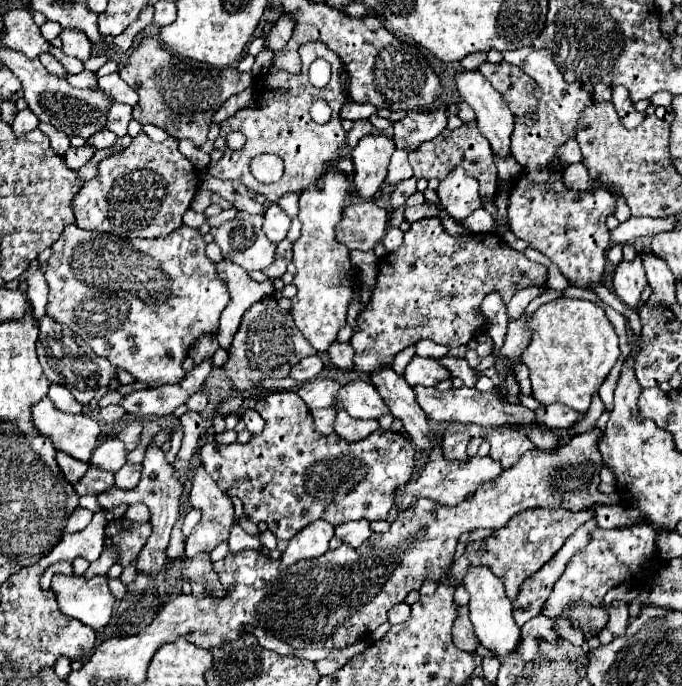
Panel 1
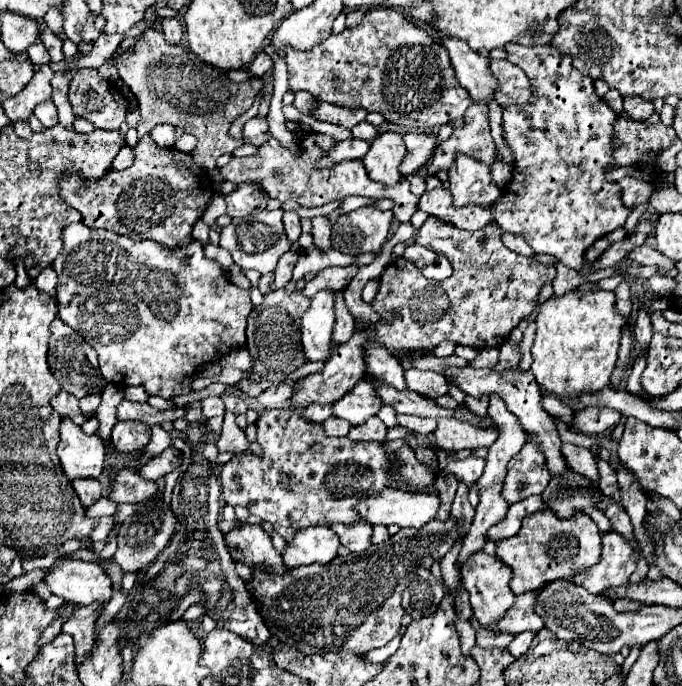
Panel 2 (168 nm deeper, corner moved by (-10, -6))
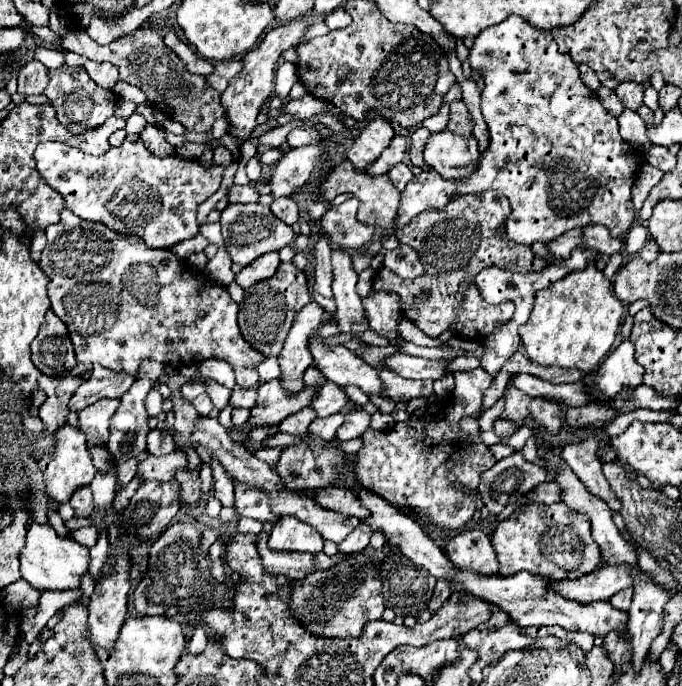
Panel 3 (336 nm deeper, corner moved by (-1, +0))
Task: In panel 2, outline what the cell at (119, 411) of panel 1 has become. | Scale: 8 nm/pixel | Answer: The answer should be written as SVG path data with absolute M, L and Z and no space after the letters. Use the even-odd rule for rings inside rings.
M128 420L128 422L116 422L112 430L112 444L122 452L142 450L150 442L150 426L144 422Z

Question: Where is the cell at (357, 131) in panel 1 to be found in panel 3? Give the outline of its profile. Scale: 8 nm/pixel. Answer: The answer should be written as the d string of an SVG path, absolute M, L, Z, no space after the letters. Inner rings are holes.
M321 140L315 146L303 146L303 148L283 154L281 160L277 162L273 176L269 178L271 196L273 198L291 196L297 188L301 188L311 178L311 174L317 170L323 150L327 150L325 140Z

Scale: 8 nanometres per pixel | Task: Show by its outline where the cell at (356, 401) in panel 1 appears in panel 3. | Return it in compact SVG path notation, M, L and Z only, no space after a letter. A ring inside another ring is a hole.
M327 382L317 390L315 398L311 400L311 408L315 410L317 418L325 418L335 412L341 412L341 408L347 404L347 400L349 398L341 386Z

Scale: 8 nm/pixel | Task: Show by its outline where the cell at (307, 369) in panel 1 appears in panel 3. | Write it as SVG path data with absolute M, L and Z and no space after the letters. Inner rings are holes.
M245 388L233 390L229 404L233 408L253 408L255 406L255 392L257 392L257 388L253 388L253 390L251 388L249 390L245 390Z

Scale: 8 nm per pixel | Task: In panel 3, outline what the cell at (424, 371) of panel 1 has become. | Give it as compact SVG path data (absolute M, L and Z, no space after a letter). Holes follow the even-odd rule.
M379 370L379 378L383 380L383 396L393 402L407 402L413 398L433 398L433 382L431 380L403 380L395 376L395 372Z

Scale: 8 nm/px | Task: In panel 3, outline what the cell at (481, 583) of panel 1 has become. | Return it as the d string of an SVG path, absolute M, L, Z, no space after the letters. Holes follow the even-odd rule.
M477 528L453 536L445 546L445 554L457 568L473 570L485 576L497 574L499 568L489 536Z

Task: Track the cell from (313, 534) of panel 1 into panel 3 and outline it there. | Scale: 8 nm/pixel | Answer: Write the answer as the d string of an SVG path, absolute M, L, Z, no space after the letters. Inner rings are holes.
M281 516L269 534L269 548L317 554L323 550L323 538L319 532L315 532L315 528L303 524L301 520L295 520L293 516Z

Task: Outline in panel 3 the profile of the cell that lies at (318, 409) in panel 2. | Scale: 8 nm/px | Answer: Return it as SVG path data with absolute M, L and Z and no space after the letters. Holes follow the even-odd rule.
M311 406L287 416L281 424L279 424L279 432L285 434L293 434L293 436L307 436L307 428L309 424L315 420L315 410Z

